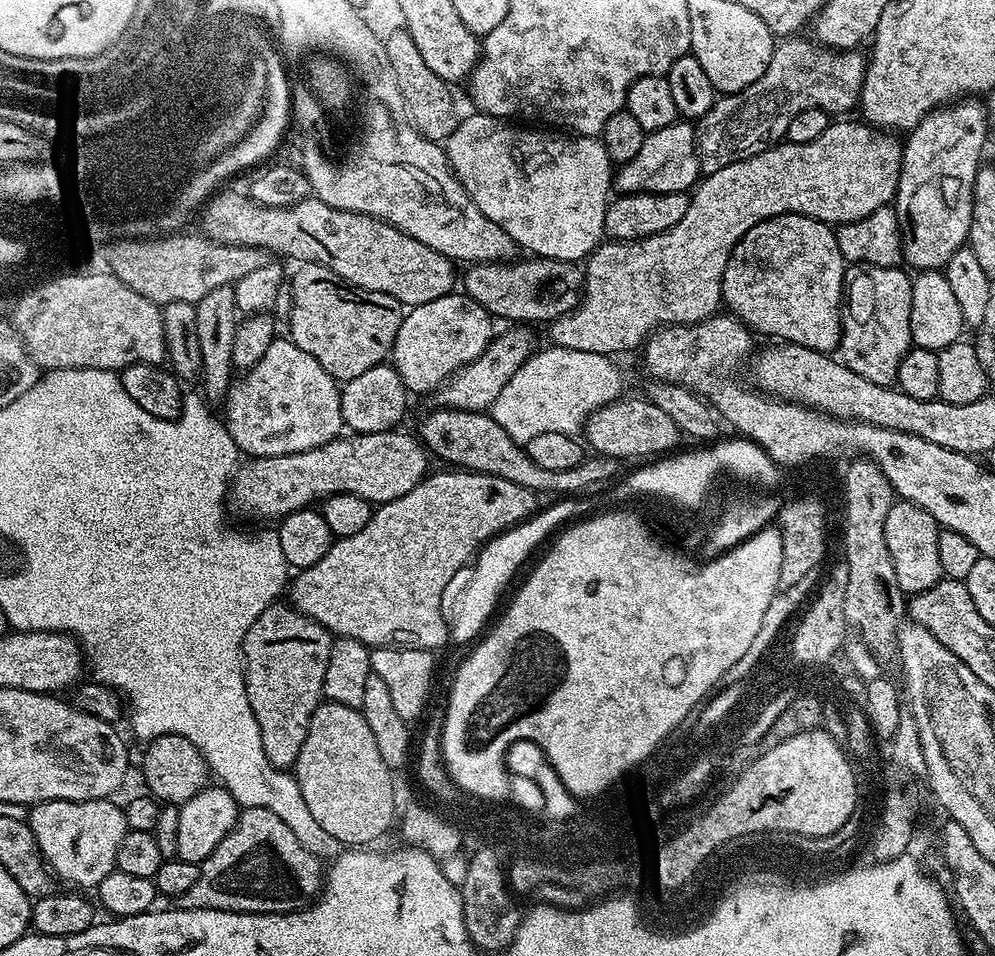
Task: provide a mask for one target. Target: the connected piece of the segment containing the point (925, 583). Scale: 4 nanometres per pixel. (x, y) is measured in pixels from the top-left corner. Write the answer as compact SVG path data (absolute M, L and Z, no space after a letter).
M908 500L893 503L890 514L886 514L886 546L894 562L894 574L898 574L898 586L905 594L930 590L944 576L942 561L938 558L941 531L933 516Z

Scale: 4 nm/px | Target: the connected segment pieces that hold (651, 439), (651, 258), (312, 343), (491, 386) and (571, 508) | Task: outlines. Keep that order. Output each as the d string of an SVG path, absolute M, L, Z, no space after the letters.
M647 398L611 400L589 416L588 423L582 429L582 436L593 453L615 456L622 462L627 456L650 455L648 457L660 458L665 454L675 453L681 447L679 444L682 439L680 427Z
M852 118L837 119L840 120L837 124L836 121L829 123L826 134L814 138L814 142L806 142L805 144L781 142L774 145L773 148L762 150L762 154L754 154L745 160L730 162L730 166L722 166L722 170L707 173L691 193L686 214L676 225L670 226L670 230L662 230L662 234L650 234L650 238L642 238L641 240L608 240L607 242L601 242L587 256L586 263L583 265L584 295L580 298L580 304L573 312L567 312L564 316L558 317L557 320L551 321L551 343L558 348L582 350L583 352L593 352L594 354L611 357L615 357L616 352L632 352L636 347L637 351L658 328L670 324L697 324L706 318L717 315L722 304L722 274L726 270L728 256L732 253L739 240L744 237L746 230L758 226L758 222L769 220L775 216L798 214L799 216L809 216L815 220L821 220L823 224L839 226L866 218L870 214L874 214L874 210L879 208L889 207L896 199L896 191L900 181L900 167L904 157L904 146L901 137L888 130L873 128L871 124L861 122L859 119L857 119L858 121L848 119Z
M301 263L296 273L291 273L292 285L292 312L286 318L288 324L287 335L326 374L330 374L333 380L343 382L350 378L358 378L358 374L366 374L374 366L385 363L391 357L394 338L398 338L398 326L402 326L405 309L390 294L378 294L367 292L361 288L353 288L351 284L345 284L338 274L334 274L326 266L321 264Z
M508 326L504 333L493 335L492 340L466 366L462 366L453 376L448 377L434 393L435 403L441 408L457 408L458 410L470 410L471 412L482 412L491 409L493 402L502 396L502 386L514 378L514 374L527 362L534 351L532 345L531 327Z
M592 495L582 497L570 496L543 511L537 511L527 520L513 525L505 532L493 536L488 543L483 545L477 553L473 563L470 578L458 590L456 580L451 580L442 596L442 610L444 620L447 622L449 639L455 644L464 644L470 640L475 641L478 632L489 623L491 616L502 590L509 584L518 568L527 560L534 548L542 541L545 542L562 526L572 521L587 517L594 511Z

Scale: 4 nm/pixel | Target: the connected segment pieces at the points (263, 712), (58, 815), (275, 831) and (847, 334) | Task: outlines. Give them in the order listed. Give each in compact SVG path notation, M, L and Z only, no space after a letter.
M277 602L262 610L254 626L246 630L246 638L240 647L246 698L250 702L250 710L254 710L258 730L262 734L262 750L266 750L266 758L276 768L291 769L302 750L302 742L306 742L310 718L324 695L326 662L330 662L333 639L327 628L296 611L288 602Z
M115 799L107 800L47 800L31 805L27 813L28 825L44 855L44 861L52 869L57 881L80 890L95 889L97 884L114 871L118 858L118 846L129 832L123 807Z
M245 808L236 817L236 824L222 838L218 854L208 856L200 865L198 882L178 898L181 908L194 910L226 910L227 912L296 912L307 908L322 891L322 881L326 875L322 862L306 846L302 846L300 836L270 810Z
M848 264L844 274L844 303L842 305L842 331L840 333L840 347L838 349L839 359L854 374L862 374L867 380L878 380L881 382L895 381L898 368L902 358L908 349L913 347L912 335L910 334L910 294L912 293L912 276L903 272L903 267L897 266L887 268L886 266L874 266L873 264Z

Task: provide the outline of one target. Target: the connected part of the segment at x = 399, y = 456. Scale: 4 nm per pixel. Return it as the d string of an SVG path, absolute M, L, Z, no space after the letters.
M400 431L341 434L335 440L326 442L314 450L245 459L237 467L230 481L227 503L231 511L233 508L240 516L257 516L260 520L276 522L292 512L323 502L327 496L334 494L358 494L358 498L367 500L373 506L394 502L394 498L402 498L402 494L410 494L410 490L414 490L414 486L420 484L429 471L428 460L430 461L429 453L423 443L411 431L408 431L409 433Z

